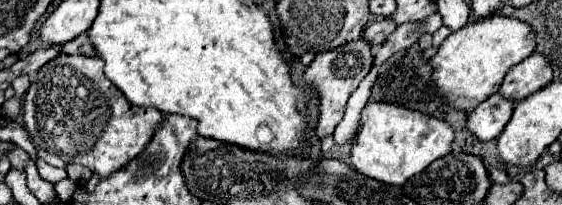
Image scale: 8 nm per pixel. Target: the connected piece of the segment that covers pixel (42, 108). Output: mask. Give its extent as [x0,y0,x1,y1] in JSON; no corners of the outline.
[23,54,165,178]

